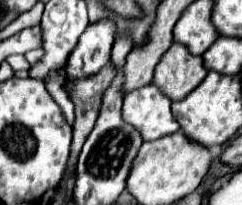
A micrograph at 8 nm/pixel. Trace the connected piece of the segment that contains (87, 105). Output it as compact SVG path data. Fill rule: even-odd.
M108 63L98 75L86 79L86 81L74 81L70 85L70 99L76 105L76 123L74 123L74 139L72 139L72 155L68 161L68 169L64 173L64 179L70 175L70 165L78 161L80 149L86 141L86 135L94 127L94 121L98 117L102 93L108 89L110 81L114 79L116 69Z

